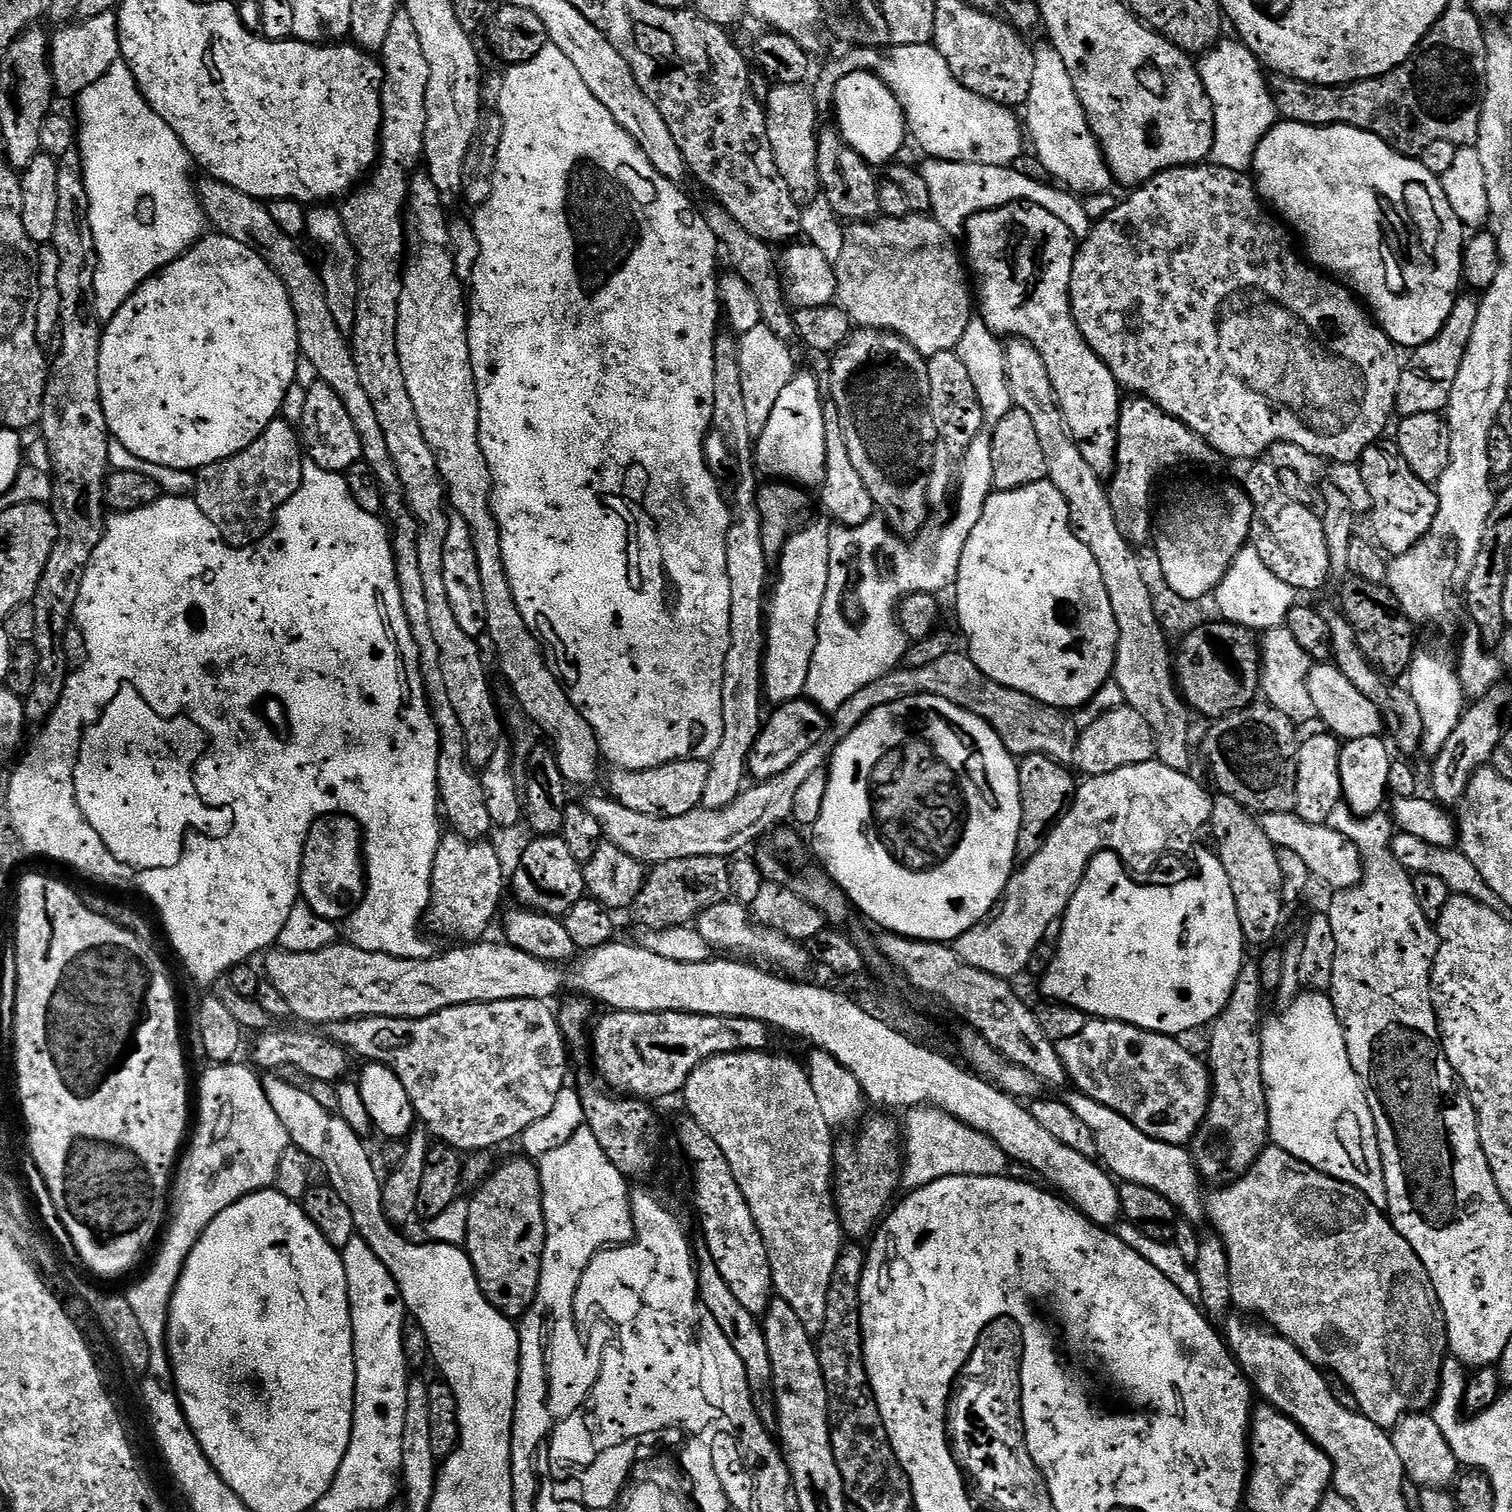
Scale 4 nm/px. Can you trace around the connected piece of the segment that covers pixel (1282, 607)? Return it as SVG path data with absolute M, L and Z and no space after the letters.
M1251 544L1240 549L1212 596L1223 621L1247 628L1251 632L1267 632L1283 627L1297 598L1297 591L1270 571L1262 562L1257 548Z

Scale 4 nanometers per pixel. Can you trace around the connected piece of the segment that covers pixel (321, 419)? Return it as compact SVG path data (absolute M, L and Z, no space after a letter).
M319 382L309 383L308 386L304 405L300 408L300 424L298 423L298 435L303 451L311 463L343 474L350 466L361 463L362 460L362 442L358 442L354 421L350 419L350 414L346 414L342 398L338 398L338 394L330 390L330 386Z

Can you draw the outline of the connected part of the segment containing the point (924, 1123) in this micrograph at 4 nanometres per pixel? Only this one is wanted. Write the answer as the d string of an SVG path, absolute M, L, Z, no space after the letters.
M917 1106L903 1113L902 1184L905 1189L921 1188L947 1176L1003 1176L1009 1159L986 1134L943 1112L940 1108Z

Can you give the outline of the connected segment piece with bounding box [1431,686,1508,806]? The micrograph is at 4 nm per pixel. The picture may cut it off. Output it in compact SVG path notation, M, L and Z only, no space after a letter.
M1493 686L1487 696L1477 699L1473 706L1465 707L1463 716L1454 727L1450 738L1446 739L1441 752L1431 761L1432 792L1441 805L1456 806L1466 794L1466 786L1478 769L1485 767L1491 761L1497 748L1501 747L1502 737L1506 731L1505 725L1500 725L1500 711L1508 700L1508 692L1504 686Z

